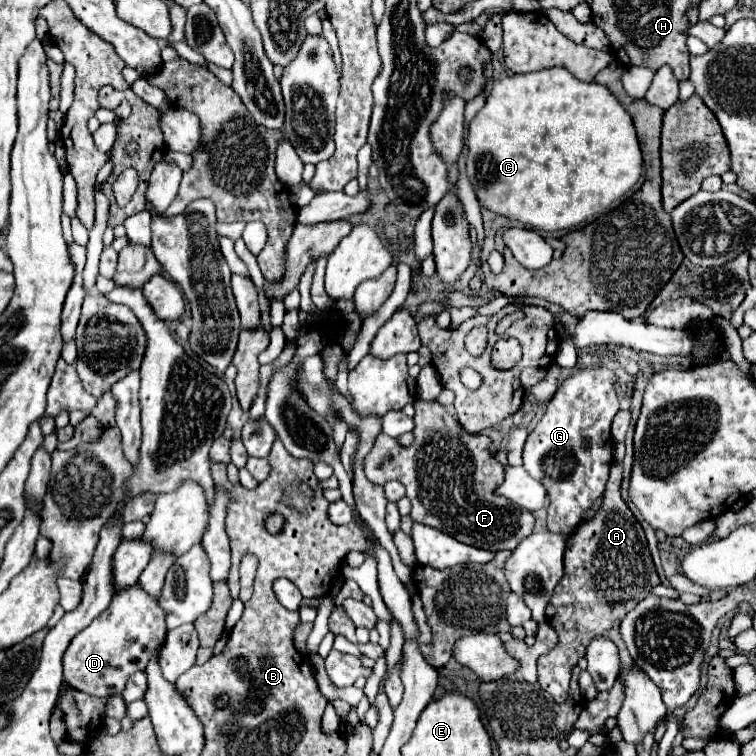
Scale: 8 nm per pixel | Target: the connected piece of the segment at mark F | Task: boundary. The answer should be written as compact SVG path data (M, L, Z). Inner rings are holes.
M416 398L414 408L414 444L402 448L398 440L380 434L364 462L368 480L374 484L384 484L392 478L400 480L412 502L410 516L414 522L438 528L458 542L476 548L492 552L514 550L532 534L534 516L496 494L496 488L504 480L504 466L490 452L492 438L466 432L436 400L426 402Z

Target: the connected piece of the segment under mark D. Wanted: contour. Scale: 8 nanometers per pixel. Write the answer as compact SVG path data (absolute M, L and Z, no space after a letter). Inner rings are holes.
M134 584L134 588L118 592L106 612L94 618L88 628L72 638L64 654L64 680L74 690L86 692L90 696L106 698L120 694L134 672L146 670L150 656L154 656L164 640L166 614L162 608L158 608L156 600L150 600L150 596L146 596L146 592Z

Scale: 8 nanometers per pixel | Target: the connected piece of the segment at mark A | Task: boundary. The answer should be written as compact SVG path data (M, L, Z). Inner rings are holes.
M614 464L600 510L592 520L580 524L568 540L568 550L564 554L564 576L546 608L546 620L558 632L560 642L554 650L539 658L537 677L541 690L547 692L557 704L567 699L574 660L580 660L586 654L586 648L594 636L610 638L620 650L624 672L634 670L634 660L628 654L618 628L624 616L634 610L634 606L644 600L654 586L660 584L644 530L620 496L620 480L622 464Z

